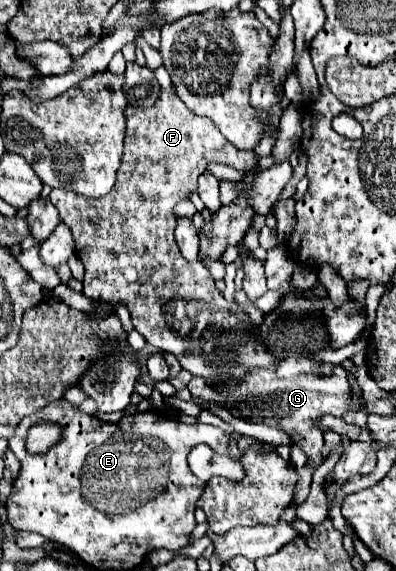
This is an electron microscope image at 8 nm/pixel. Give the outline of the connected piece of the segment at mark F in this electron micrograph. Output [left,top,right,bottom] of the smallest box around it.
[51,66,279,384]

